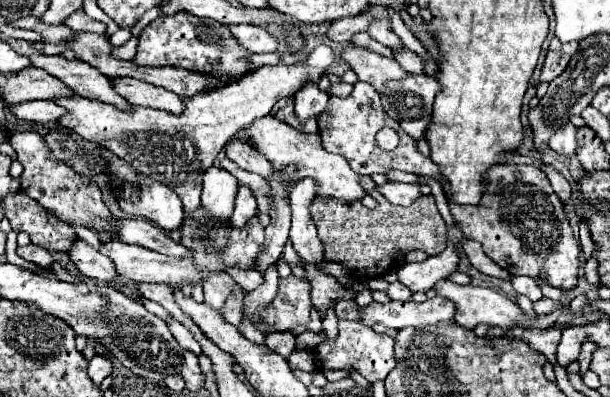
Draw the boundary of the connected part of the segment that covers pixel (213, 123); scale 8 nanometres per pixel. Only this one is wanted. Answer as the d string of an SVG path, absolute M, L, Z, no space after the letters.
M316 46L312 52L308 52L308 56L296 64L276 64L276 66L262 66L256 72L248 72L244 78L214 90L214 92L202 92L196 94L192 98L184 98L186 110L180 116L172 116L168 112L160 112L154 108L140 108L134 106L132 112L120 112L116 108L112 108L110 104L98 102L98 100L88 100L82 96L72 96L72 98L60 98L56 100L60 106L64 106L68 112L64 116L64 120L58 120L62 126L70 128L72 132L80 134L82 138L90 140L90 142L98 142L104 148L108 148L112 154L116 154L118 158L126 160L136 172L148 174L152 176L152 180L166 184L168 188L172 188L184 202L184 212L186 216L192 216L198 206L200 206L200 192L202 192L202 176L204 170L208 170L214 162L214 158L218 156L218 152L226 146L226 142L242 128L250 126L254 120L268 116L270 110L274 108L274 104L284 98L284 96L292 96L296 94L302 86L306 84L318 84L320 78L326 74L326 70L334 64L334 52L330 46Z

